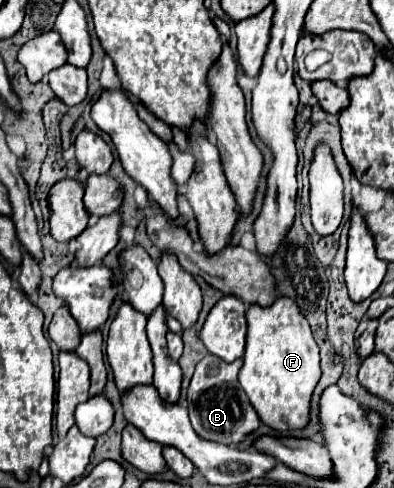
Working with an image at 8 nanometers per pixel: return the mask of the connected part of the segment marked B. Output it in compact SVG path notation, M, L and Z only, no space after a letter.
M206 355L194 371L194 377L188 387L188 413L194 431L216 443L224 445L236 445L242 441L242 437L260 425L260 417L256 415L252 403L244 395L240 383L238 383L238 369L242 367L242 359L236 359L232 363L224 363L220 357Z

